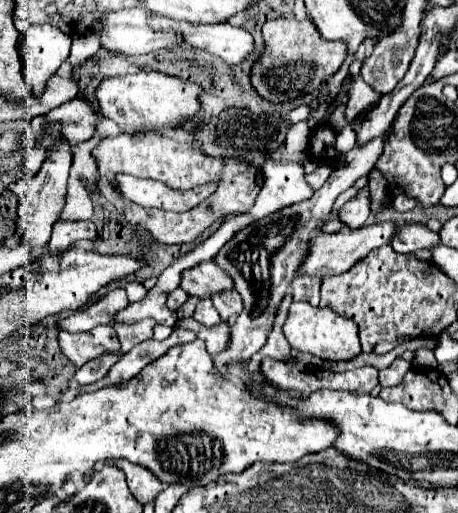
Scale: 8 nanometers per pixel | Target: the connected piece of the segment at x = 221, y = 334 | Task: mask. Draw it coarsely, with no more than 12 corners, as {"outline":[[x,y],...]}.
{"outline":[[195,319],[183,325],[195,329],[197,337],[207,343],[211,355],[229,347],[231,325],[205,327]]}

